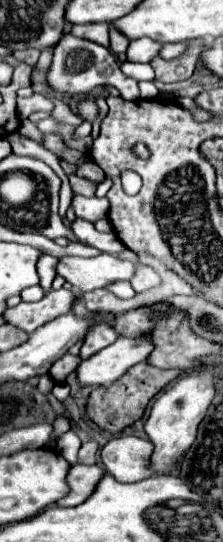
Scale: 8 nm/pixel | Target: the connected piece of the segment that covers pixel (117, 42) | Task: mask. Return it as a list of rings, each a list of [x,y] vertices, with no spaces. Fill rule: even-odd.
[[[109,23],[109,37],[111,37],[111,45],[109,45],[109,49],[113,51],[113,53],[125,53],[125,49],[127,49],[127,45],[129,45],[129,39],[121,33],[121,31],[115,31],[115,25],[113,23]]]

